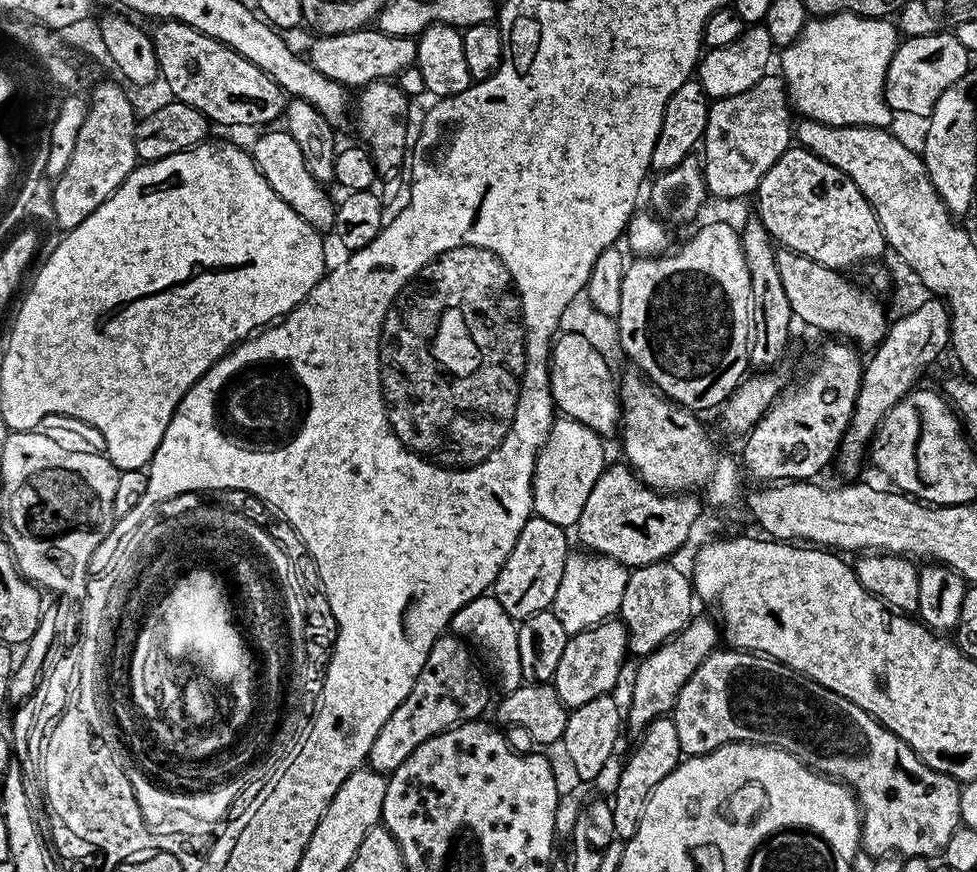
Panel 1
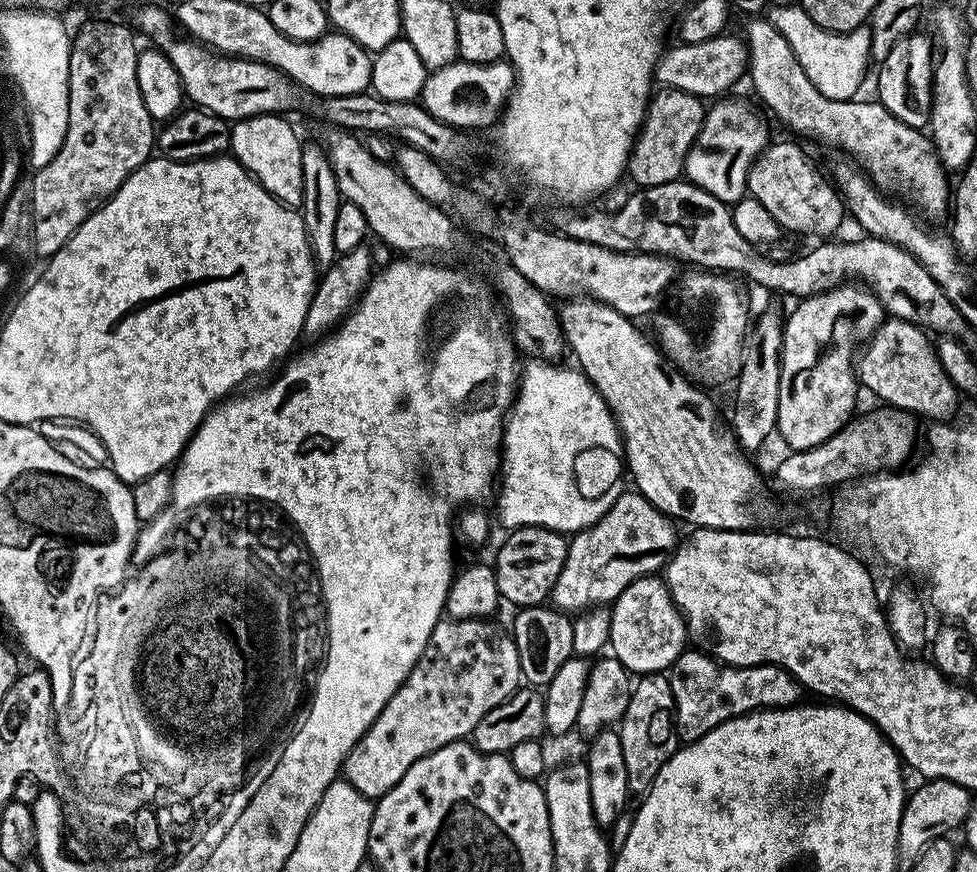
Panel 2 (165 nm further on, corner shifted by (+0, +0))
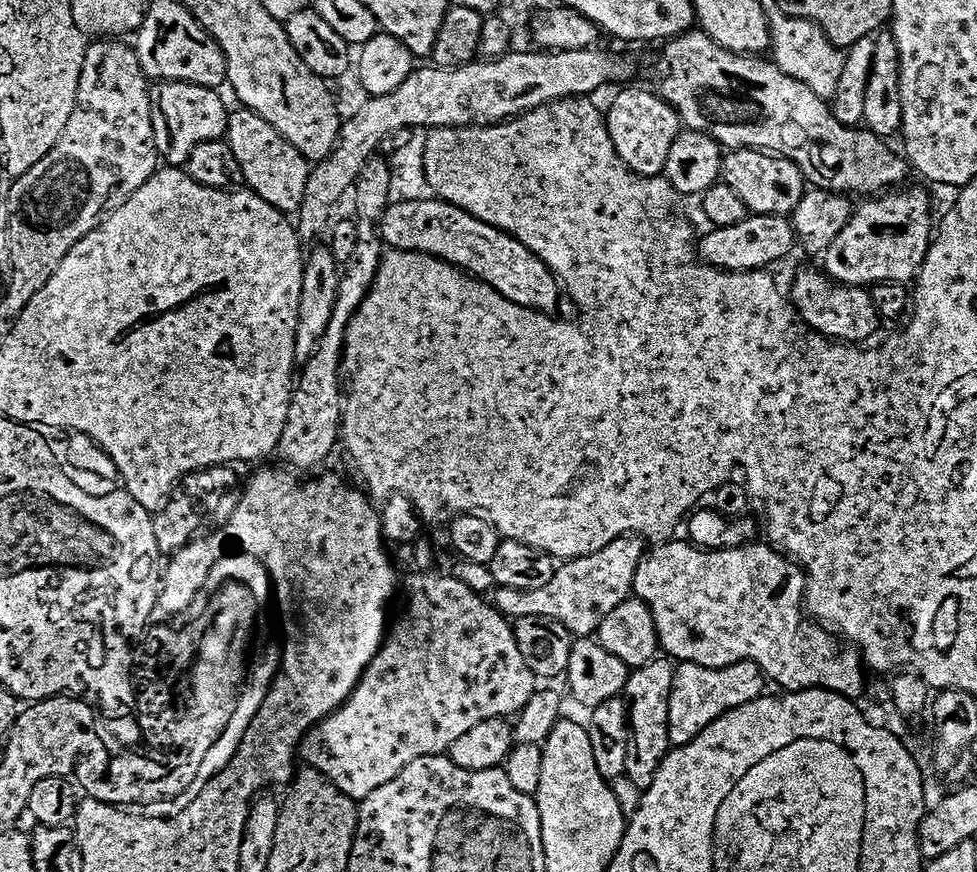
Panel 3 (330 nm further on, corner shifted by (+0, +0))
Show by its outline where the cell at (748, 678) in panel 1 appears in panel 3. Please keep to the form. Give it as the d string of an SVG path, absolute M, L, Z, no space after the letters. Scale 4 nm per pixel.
M739 660L730 666L711 668L680 662L672 674L672 689L668 703L668 742L679 746L689 744L707 724L714 722L722 713L731 708L757 700L765 691L765 677L760 667L752 660Z

